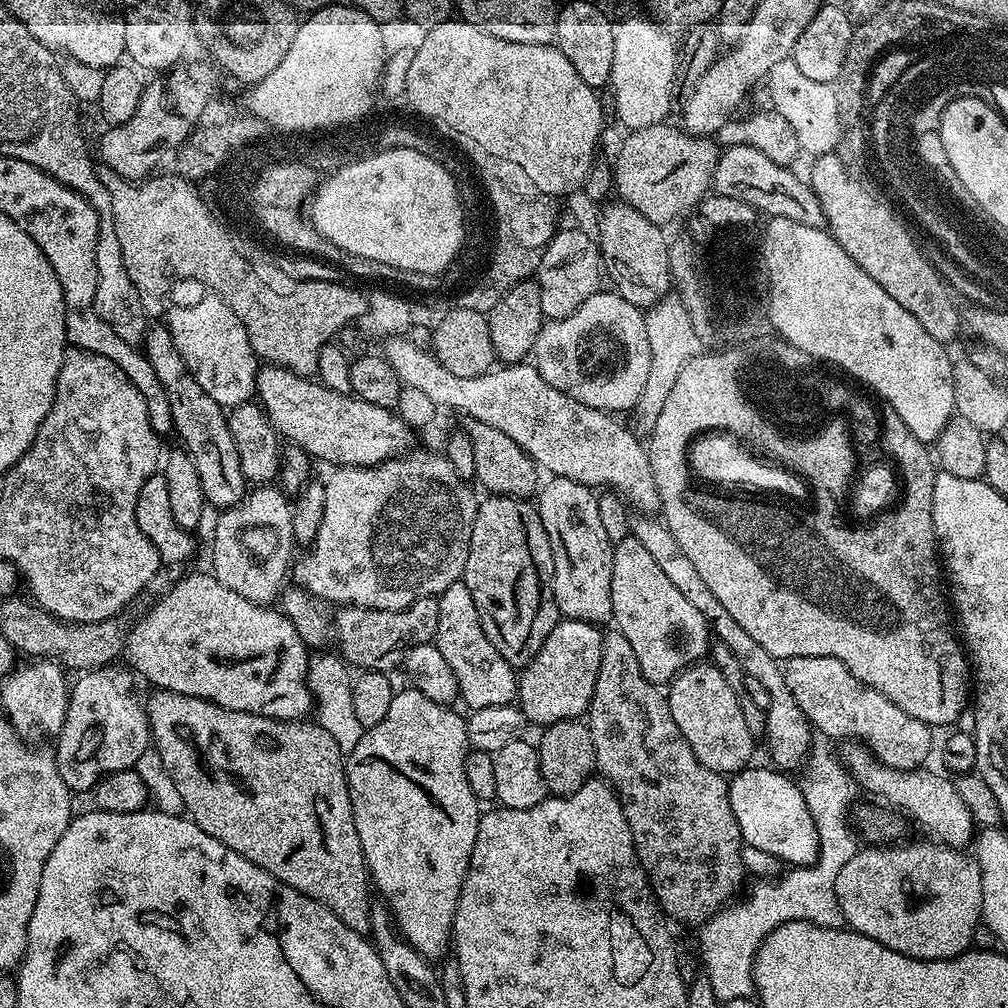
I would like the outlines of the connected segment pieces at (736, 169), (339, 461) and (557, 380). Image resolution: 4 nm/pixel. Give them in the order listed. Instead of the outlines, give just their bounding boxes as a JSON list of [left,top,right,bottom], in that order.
[[713,145,824,227],[256,364,413,468],[534,290,651,414]]

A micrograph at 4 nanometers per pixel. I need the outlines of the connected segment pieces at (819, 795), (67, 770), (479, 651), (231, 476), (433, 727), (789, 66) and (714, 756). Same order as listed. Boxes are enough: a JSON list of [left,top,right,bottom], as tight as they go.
[[698,735,858,1002],[54,666,149,794],[434,582,518,710],[142,322,246,510],[346,686,482,962],[767,58,838,158],[667,663,757,774]]

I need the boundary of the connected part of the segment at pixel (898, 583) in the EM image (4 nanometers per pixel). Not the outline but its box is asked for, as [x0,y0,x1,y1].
[646,335,970,730]

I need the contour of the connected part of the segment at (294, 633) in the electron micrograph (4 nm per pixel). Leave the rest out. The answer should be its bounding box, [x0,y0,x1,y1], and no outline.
[126,571,314,720]

